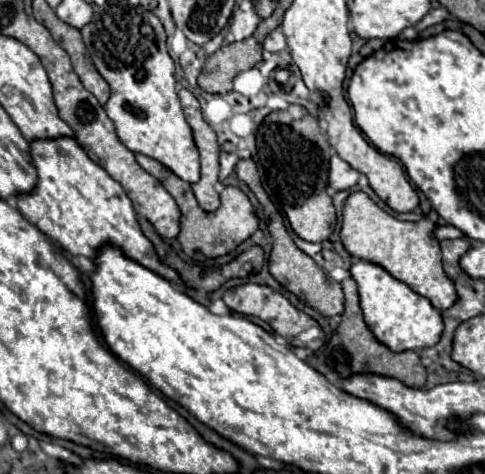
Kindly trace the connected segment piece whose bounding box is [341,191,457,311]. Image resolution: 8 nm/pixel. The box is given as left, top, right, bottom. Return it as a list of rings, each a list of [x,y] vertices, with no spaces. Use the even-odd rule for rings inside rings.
[[[357,191],[347,197],[343,207],[341,243],[345,245],[349,255],[381,265],[387,273],[409,285],[415,293],[427,297],[435,309],[445,311],[457,301],[457,293],[453,283],[443,273],[439,243],[431,239],[433,229],[435,223],[431,223],[429,219],[421,219],[419,223],[399,221],[385,213],[365,193]]]

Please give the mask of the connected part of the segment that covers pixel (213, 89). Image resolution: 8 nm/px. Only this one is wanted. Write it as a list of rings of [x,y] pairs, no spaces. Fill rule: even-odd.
[[[255,37],[247,41],[223,45],[207,61],[197,79],[199,87],[207,93],[227,93],[231,91],[231,81],[241,71],[255,67],[261,61],[263,47]]]

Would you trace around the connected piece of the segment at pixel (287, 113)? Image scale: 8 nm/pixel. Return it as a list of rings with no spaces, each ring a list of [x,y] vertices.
[[[289,105],[285,111],[269,113],[257,131],[259,175],[269,199],[291,223],[291,229],[305,241],[325,241],[335,227],[335,207],[327,195],[327,171],[331,147],[319,133],[317,119],[305,107]]]

